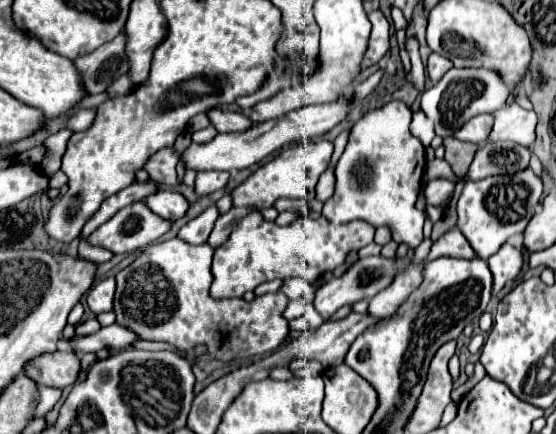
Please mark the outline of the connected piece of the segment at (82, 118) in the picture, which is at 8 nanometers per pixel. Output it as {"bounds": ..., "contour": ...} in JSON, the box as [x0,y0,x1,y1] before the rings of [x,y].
{"bounds":[65,109,95,131],"contour":[[[83,109],[83,111],[79,111],[77,115],[73,115],[73,117],[67,121],[65,127],[71,129],[71,131],[83,131],[83,129],[87,129],[87,127],[91,125],[93,117],[95,117],[95,109]]]}

